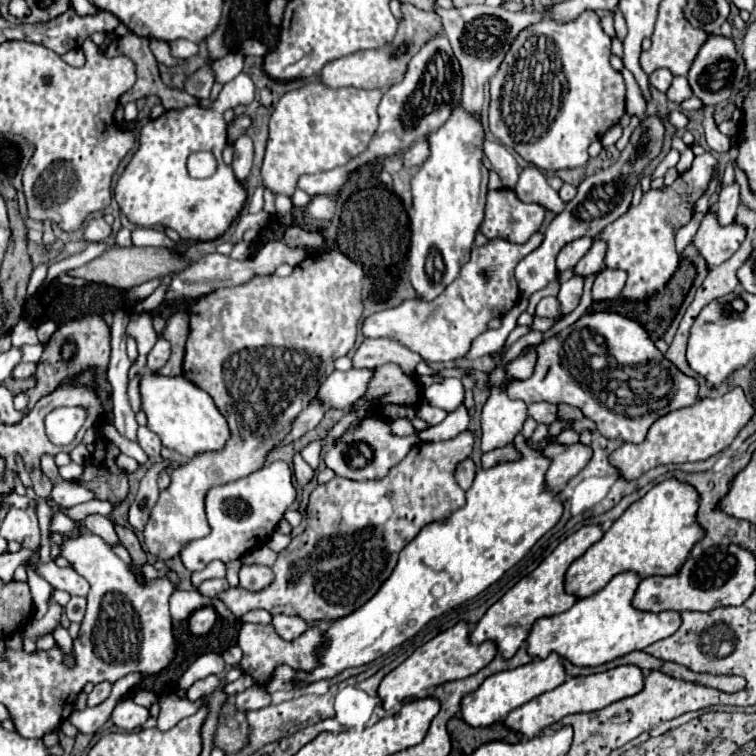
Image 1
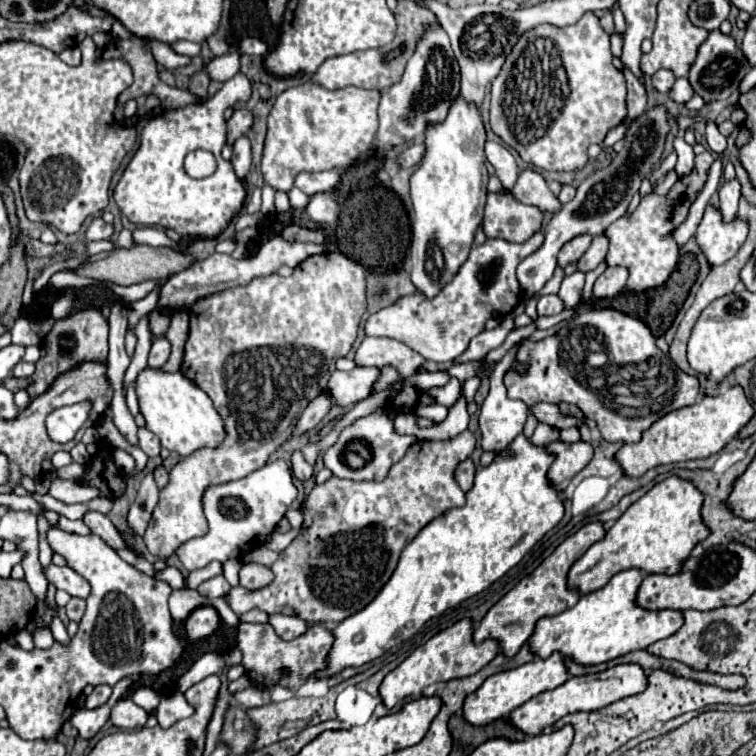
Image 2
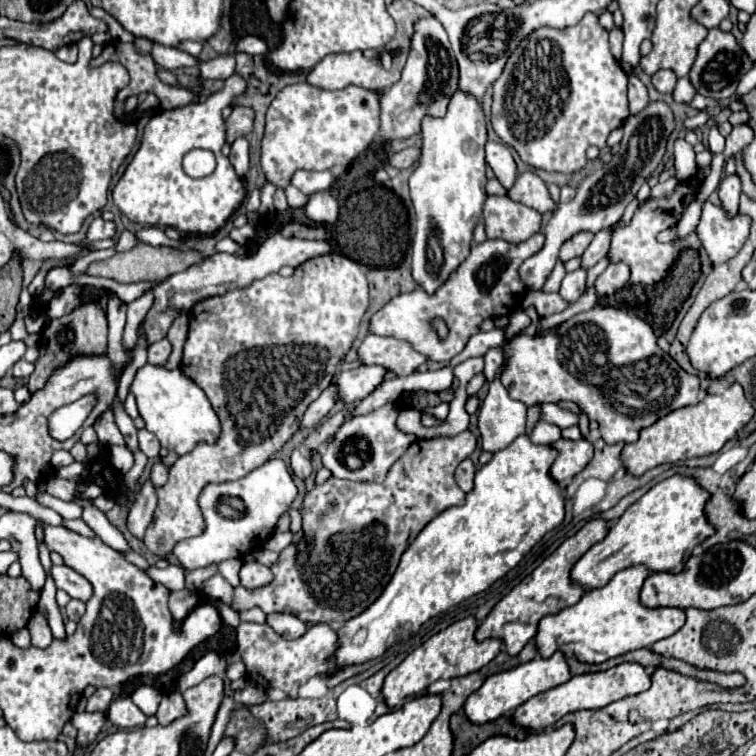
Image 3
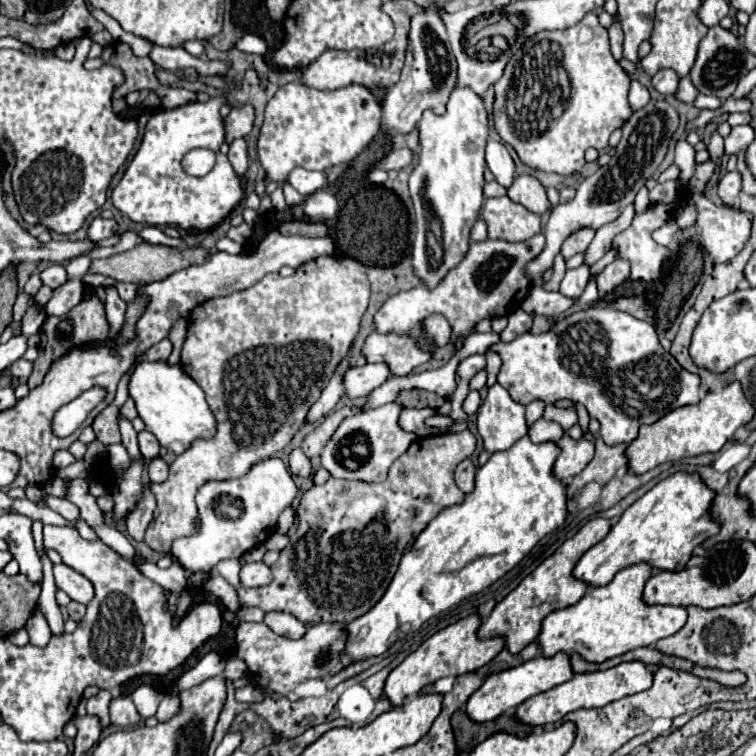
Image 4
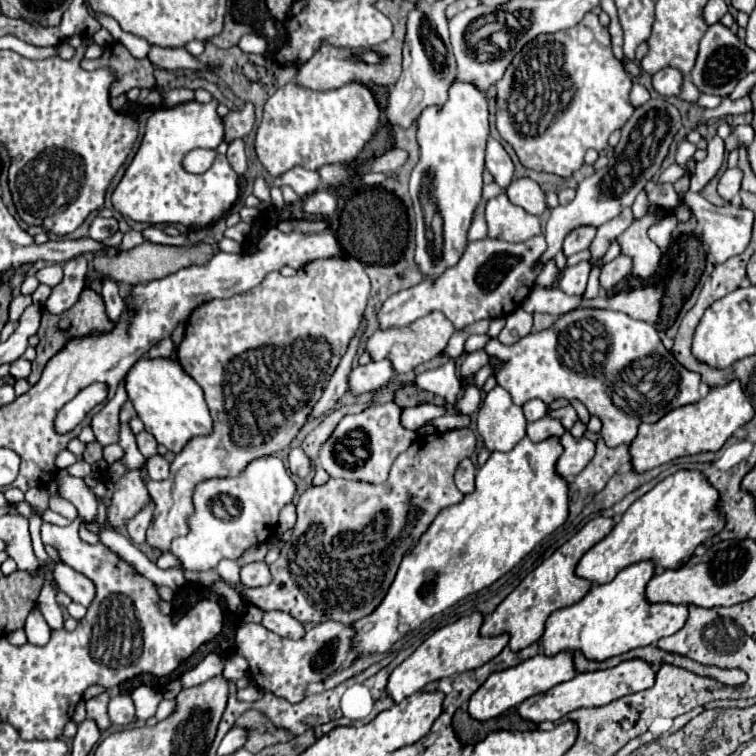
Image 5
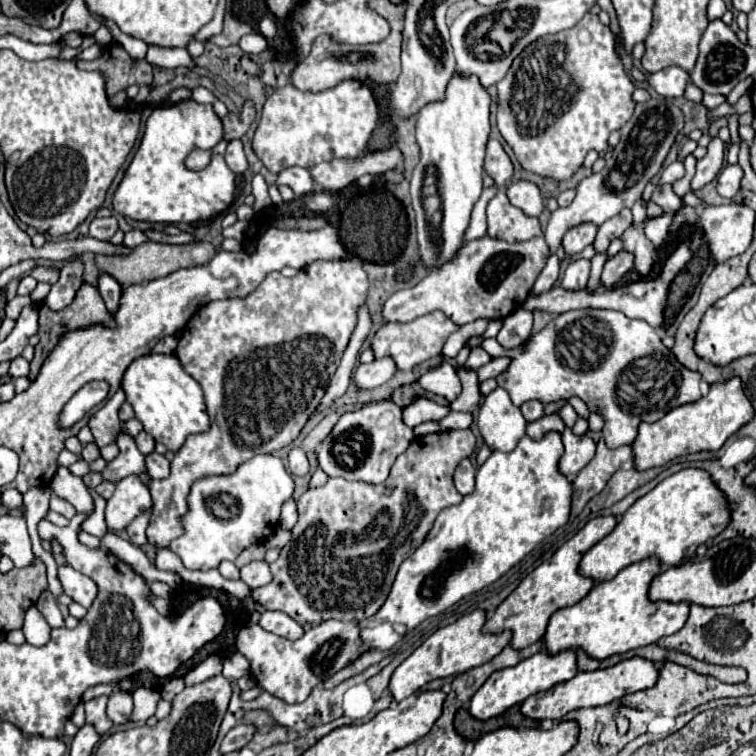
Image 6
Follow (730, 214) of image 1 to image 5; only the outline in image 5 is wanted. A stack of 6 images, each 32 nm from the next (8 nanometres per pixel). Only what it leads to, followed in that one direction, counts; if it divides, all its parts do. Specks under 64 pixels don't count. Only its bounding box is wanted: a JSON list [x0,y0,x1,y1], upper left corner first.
[718,168,742,202]

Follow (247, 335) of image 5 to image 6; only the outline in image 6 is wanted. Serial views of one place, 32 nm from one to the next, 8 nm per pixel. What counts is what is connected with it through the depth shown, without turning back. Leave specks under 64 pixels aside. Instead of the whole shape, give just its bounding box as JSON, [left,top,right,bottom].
[146,258,368,546]

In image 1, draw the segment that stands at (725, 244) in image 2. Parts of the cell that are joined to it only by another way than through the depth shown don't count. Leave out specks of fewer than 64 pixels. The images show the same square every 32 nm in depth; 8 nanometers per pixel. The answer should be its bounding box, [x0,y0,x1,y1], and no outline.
[694,210,746,272]

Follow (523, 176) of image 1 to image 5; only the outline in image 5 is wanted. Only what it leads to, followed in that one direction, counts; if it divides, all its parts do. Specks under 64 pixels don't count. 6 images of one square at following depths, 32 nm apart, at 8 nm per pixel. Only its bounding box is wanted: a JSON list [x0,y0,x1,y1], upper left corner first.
[506,178,546,216]

